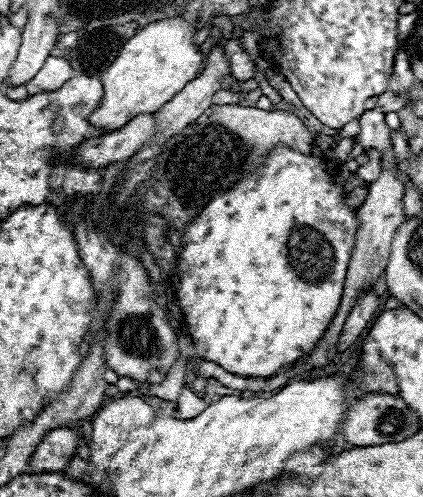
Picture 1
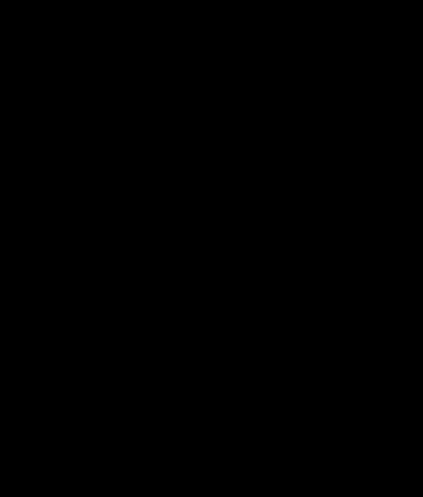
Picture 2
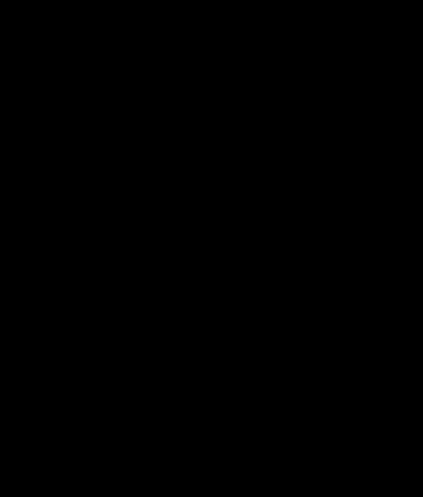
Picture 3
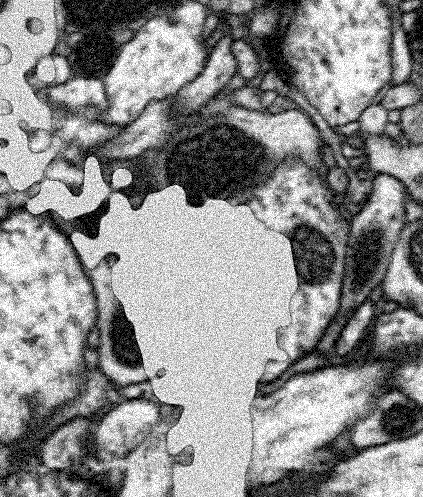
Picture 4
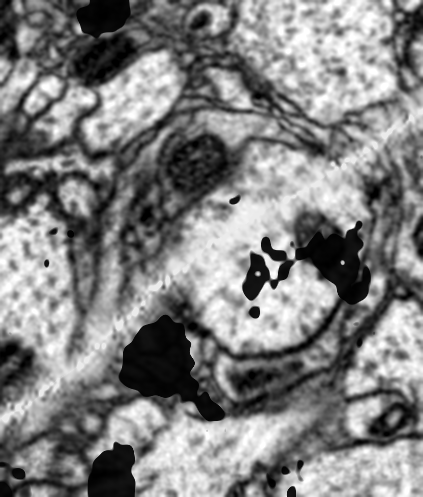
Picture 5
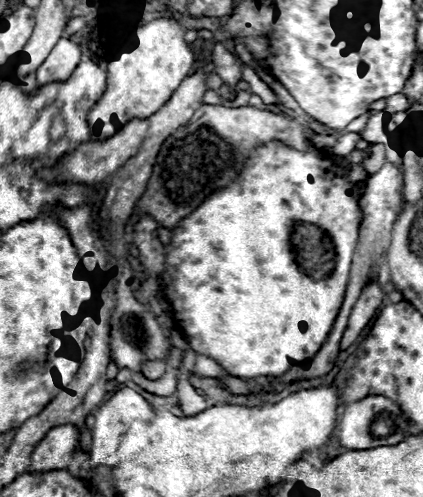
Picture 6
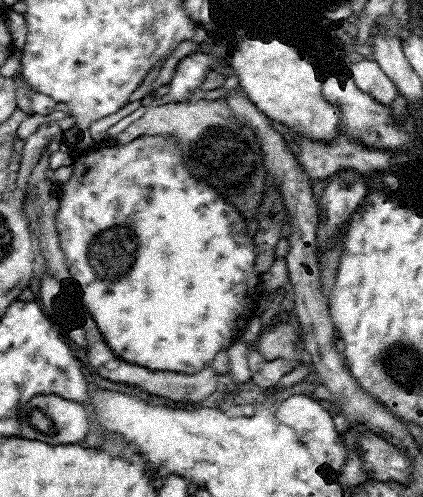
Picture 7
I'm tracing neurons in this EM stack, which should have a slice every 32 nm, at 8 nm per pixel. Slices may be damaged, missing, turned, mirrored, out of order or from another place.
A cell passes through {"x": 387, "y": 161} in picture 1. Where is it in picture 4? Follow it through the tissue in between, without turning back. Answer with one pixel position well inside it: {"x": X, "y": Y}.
{"x": 373, "y": 121}

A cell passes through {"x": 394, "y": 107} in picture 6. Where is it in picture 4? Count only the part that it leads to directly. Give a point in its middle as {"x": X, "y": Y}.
{"x": 399, "y": 97}

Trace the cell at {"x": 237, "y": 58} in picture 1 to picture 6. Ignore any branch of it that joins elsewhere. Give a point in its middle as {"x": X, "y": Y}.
{"x": 225, "y": 65}

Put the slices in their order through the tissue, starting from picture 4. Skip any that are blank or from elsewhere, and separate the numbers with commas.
4, 1, 6, 7, 5

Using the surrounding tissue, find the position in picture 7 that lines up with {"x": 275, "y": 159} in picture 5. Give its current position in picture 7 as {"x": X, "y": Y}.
{"x": 149, "y": 153}

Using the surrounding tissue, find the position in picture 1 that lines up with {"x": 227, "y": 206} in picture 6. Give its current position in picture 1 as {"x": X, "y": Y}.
{"x": 231, "y": 204}

